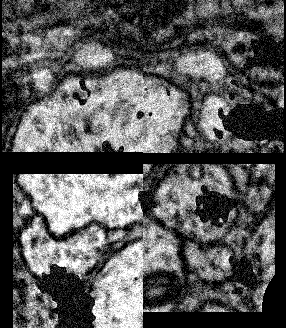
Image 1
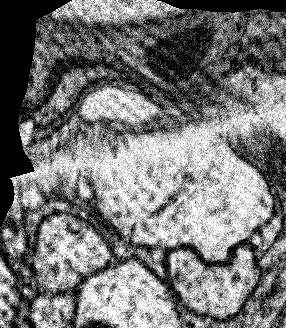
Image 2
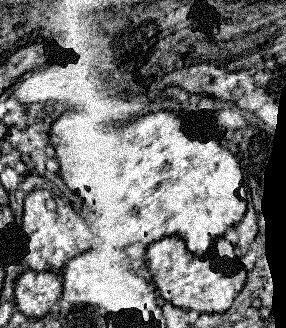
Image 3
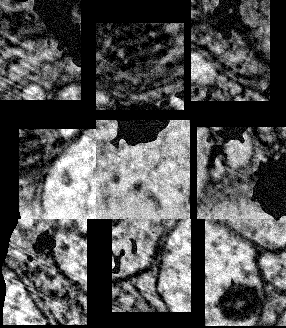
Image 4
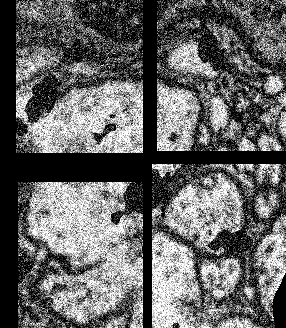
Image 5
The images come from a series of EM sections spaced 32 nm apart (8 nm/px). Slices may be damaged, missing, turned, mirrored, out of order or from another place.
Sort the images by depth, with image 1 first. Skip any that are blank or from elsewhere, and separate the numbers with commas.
1, 4, 5, 2, 3

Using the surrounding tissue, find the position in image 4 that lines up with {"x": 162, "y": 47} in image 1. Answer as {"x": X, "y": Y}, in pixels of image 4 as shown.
{"x": 158, "y": 84}

